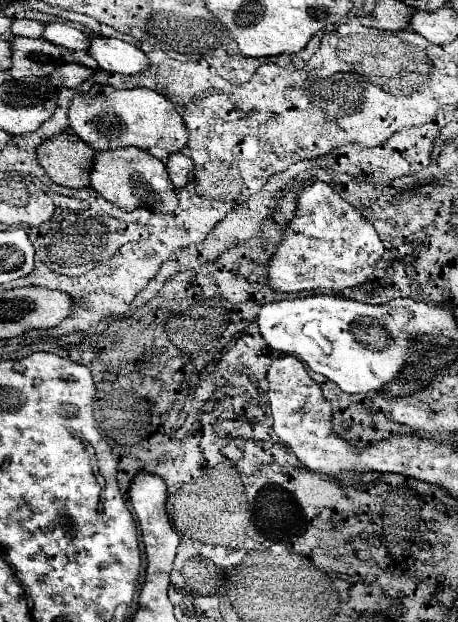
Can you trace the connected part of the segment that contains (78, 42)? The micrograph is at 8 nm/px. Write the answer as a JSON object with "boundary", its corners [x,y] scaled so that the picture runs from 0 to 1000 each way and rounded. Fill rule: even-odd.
{"boundary":[[[131,35],[100,39],[96,61],[105,68],[140,74],[140,77],[148,77],[157,84],[192,84],[192,77],[197,77],[197,61],[183,51],[166,48],[162,42],[131,39]]]}

